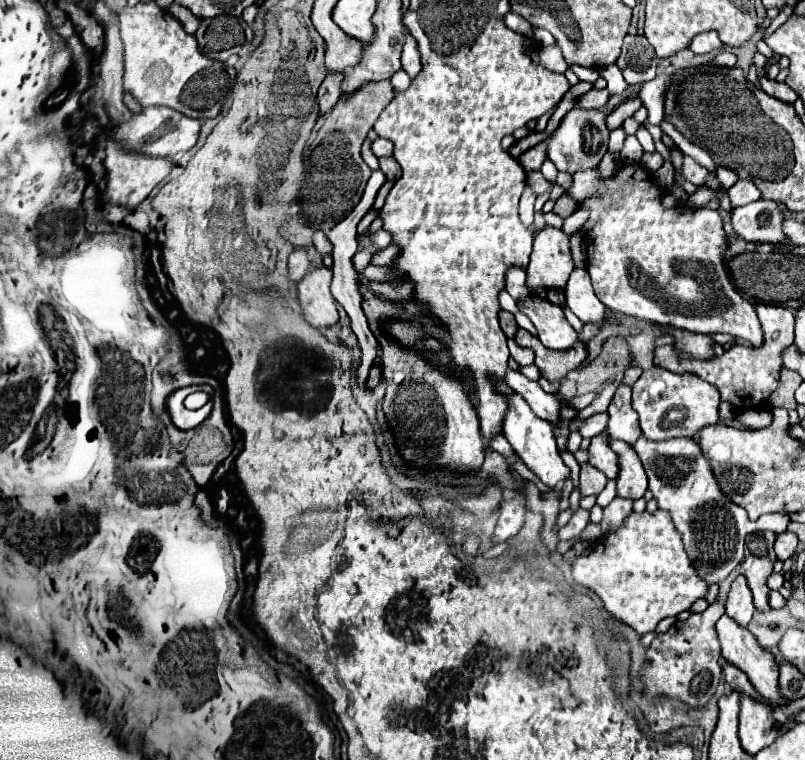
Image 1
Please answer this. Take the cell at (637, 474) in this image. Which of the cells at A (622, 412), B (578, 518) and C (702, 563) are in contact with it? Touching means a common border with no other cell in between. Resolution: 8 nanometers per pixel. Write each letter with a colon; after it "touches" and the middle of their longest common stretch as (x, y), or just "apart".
A: touches (621, 440)
B: apart
C: touches (641, 463)

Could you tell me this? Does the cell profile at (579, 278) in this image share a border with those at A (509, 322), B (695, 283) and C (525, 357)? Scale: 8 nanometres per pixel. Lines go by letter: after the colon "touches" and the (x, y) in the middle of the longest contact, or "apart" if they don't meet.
A: apart
B: touches (593, 289)
C: apart

